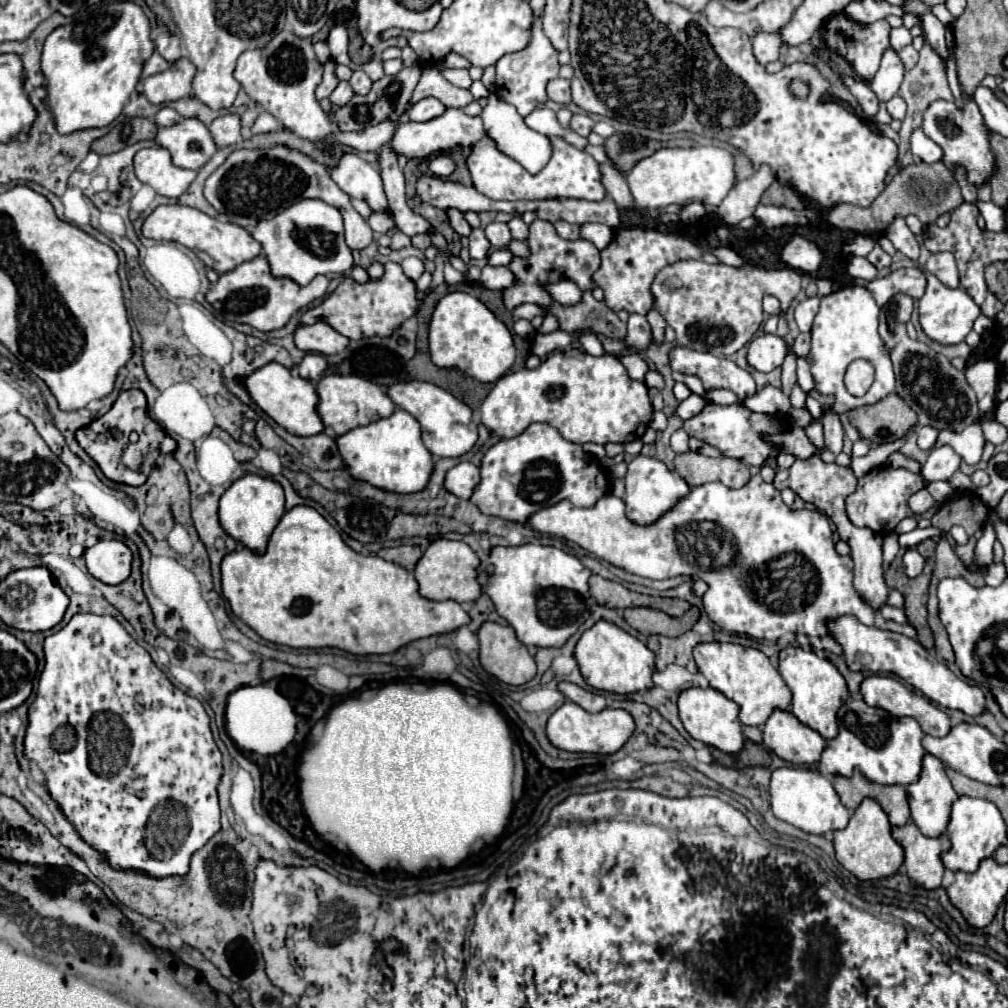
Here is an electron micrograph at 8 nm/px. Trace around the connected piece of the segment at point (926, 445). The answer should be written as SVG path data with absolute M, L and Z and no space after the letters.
M918 427L916 429L916 433L920 433L920 437L918 437L918 447L920 449L932 449L934 447L934 441L936 441L936 429L934 427Z

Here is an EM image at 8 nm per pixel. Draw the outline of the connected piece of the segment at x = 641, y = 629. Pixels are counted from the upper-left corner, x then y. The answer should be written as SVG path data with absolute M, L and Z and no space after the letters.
M634 607L634 609L624 609L624 619L626 623L636 629L642 635L666 635L666 637L678 637L692 629L692 625L698 621L700 609L692 607L686 615L674 619L668 617L666 613L660 613L656 609L648 607Z

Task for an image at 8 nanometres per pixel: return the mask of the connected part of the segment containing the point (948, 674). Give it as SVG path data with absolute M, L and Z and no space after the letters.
M852 615L828 619L826 627L830 635L836 639L836 643L842 647L842 657L850 671L860 671L864 675L894 673L900 679L904 679L908 685L912 685L914 689L922 691L930 701L936 701L938 705L946 709L958 709L958 711L964 711L966 715L980 715L984 711L982 689L958 679L944 663L937 659L935 649L928 651L914 639L892 633L892 631L866 627Z

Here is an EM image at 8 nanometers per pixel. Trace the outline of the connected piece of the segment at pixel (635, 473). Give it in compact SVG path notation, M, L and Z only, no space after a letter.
M638 455L628 463L624 483L626 483L626 495L624 495L626 517L642 527L656 523L662 515L666 515L678 501L682 501L690 493L688 483L680 475L668 471L666 465L656 457L644 457L644 455Z

